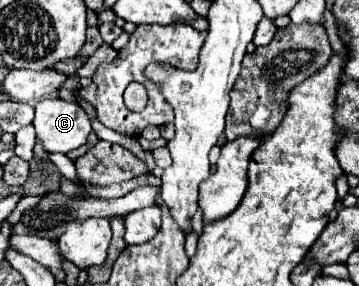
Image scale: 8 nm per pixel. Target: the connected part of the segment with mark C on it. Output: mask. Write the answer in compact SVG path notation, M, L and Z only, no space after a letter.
M46 97L34 105L34 111L36 115L32 125L50 153L68 153L78 149L86 143L86 137L92 131L90 119L78 103L60 97Z

